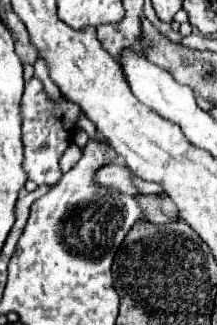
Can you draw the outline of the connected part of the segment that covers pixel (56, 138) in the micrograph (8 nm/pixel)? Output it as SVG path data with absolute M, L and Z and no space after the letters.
M31 78L25 84L25 94L21 98L21 132L23 132L23 144L25 144L25 160L23 160L23 170L27 172L27 178L33 180L35 184L49 184L55 186L61 178L61 168L59 168L59 158L63 150L69 146L71 136L75 132L75 120L81 114L81 108L69 100L59 100L53 102L45 96L43 86L37 78Z

